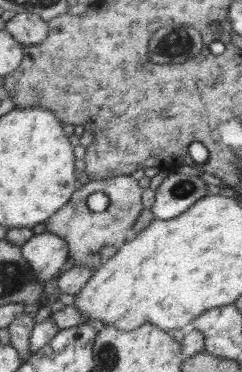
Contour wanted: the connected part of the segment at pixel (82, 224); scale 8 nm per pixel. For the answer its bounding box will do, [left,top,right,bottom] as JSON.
[45,176,145,269]

